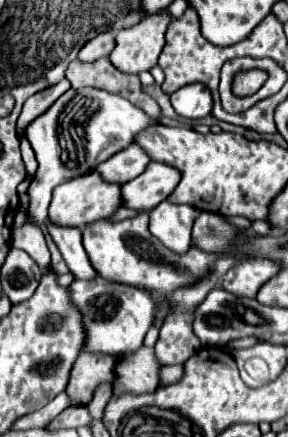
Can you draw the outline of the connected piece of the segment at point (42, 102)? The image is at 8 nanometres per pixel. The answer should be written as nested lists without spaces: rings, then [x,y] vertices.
[[[63,79],[63,81],[59,81],[57,85],[53,85],[53,87],[49,87],[49,89],[43,89],[43,91],[39,91],[37,95],[29,97],[29,99],[25,101],[23,111],[21,111],[21,115],[19,115],[19,121],[17,121],[17,133],[23,135],[25,129],[27,129],[27,125],[29,125],[33,119],[37,119],[41,113],[45,113],[45,111],[53,105],[53,101],[57,101],[57,97],[61,97],[61,93],[65,93],[69,87],[71,87],[69,81]]]

